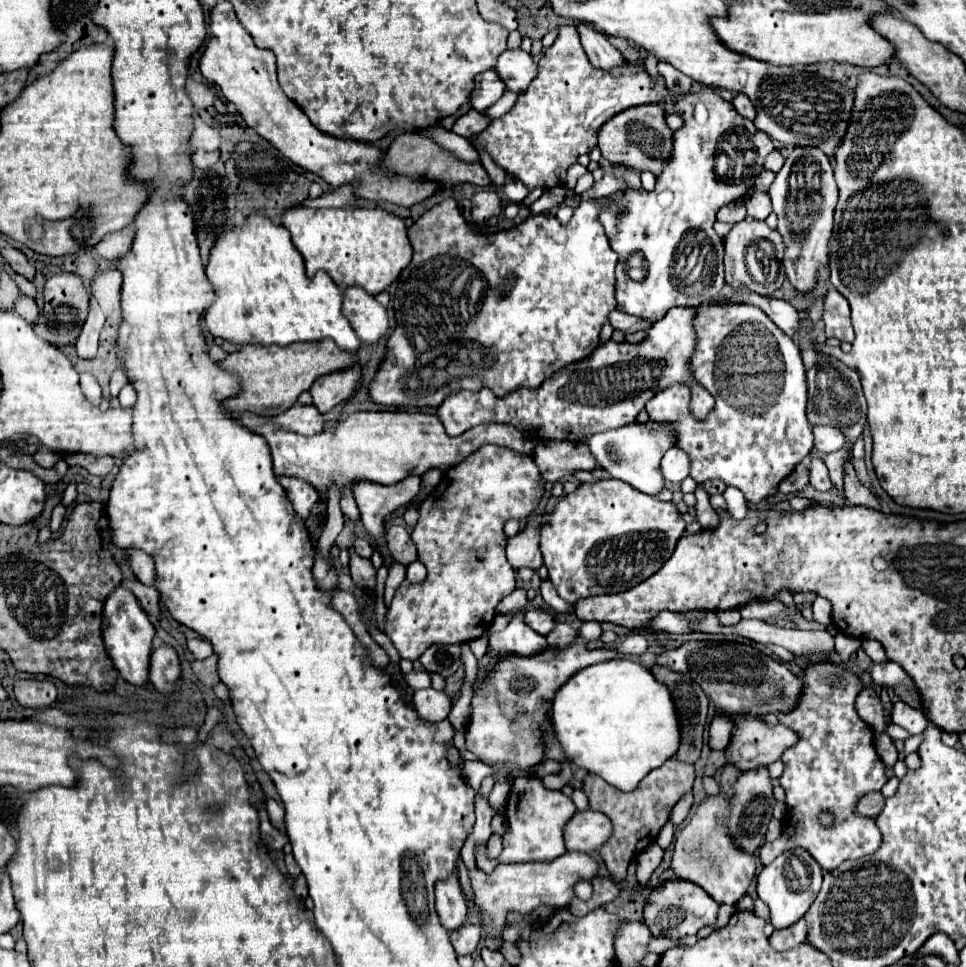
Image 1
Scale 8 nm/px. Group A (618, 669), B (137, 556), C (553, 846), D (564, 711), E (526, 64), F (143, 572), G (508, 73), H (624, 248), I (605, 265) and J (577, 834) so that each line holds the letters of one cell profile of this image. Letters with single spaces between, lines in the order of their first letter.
A D
B F
C
E G
H
I
J

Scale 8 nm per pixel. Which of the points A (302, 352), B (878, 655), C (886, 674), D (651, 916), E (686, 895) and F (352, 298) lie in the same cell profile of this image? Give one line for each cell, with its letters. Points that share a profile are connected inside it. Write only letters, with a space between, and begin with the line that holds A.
A
B
C
D E
F

